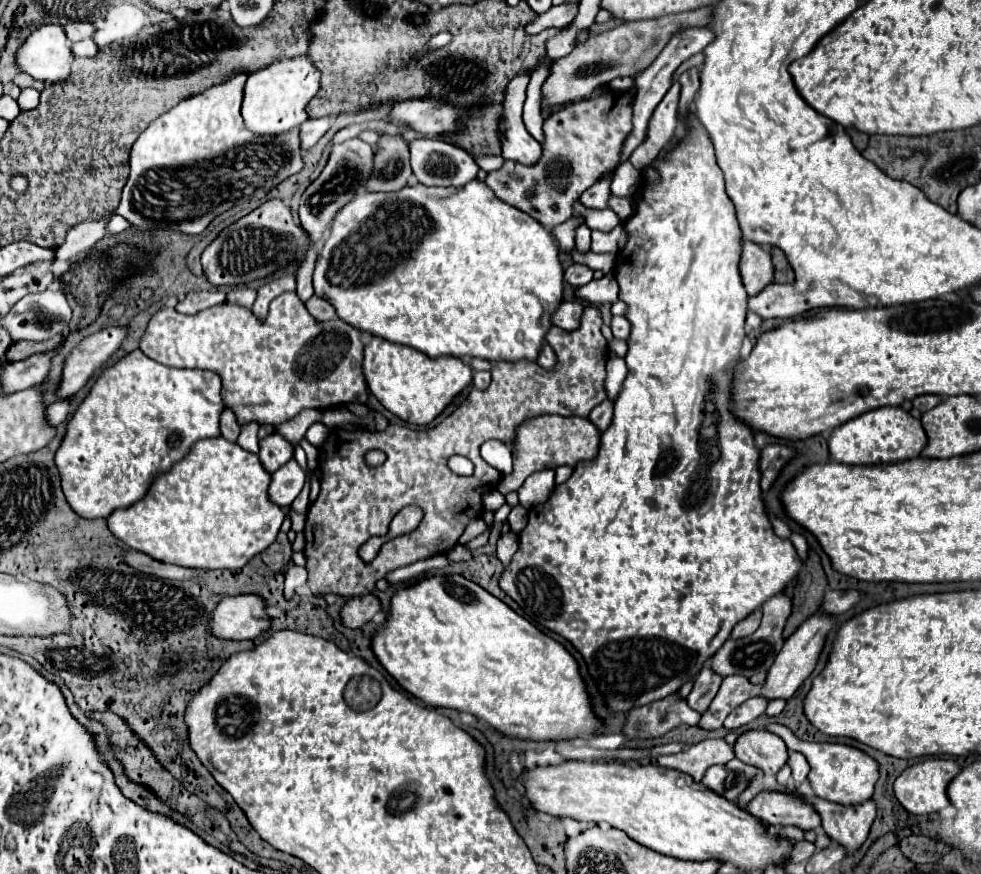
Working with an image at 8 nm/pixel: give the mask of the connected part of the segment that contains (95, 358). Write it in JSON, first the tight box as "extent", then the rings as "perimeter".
{"extent":[56,327,124,399],"perimeter":[[[106,327],[94,335],[84,337],[64,361],[56,395],[60,399],[70,399],[78,389],[82,389],[92,373],[100,369],[108,361],[108,357],[122,345],[124,337],[124,327]]]}

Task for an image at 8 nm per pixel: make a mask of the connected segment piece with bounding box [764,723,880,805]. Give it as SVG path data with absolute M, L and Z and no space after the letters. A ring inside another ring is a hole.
M770 723L764 727L770 733L776 733L778 737L784 739L784 743L788 745L790 751L800 751L804 753L804 757L810 763L810 775L808 781L814 789L814 793L826 801L838 803L838 805L860 805L864 801L868 801L872 797L874 791L874 783L878 779L878 763L868 757L866 753L862 753L856 747L850 745L842 745L842 743L810 743L810 741L802 741L796 735L792 735L790 729L786 729L784 725L778 723Z

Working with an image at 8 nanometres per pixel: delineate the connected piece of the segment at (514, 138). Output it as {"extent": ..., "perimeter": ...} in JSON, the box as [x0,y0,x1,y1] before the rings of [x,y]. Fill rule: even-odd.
{"extent":[500,73,540,165],"perimeter":[[[530,73],[516,75],[504,91],[504,111],[500,113],[500,143],[502,157],[524,165],[532,165],[540,159],[540,143],[526,131],[522,123],[522,105],[526,99],[526,85]]]}

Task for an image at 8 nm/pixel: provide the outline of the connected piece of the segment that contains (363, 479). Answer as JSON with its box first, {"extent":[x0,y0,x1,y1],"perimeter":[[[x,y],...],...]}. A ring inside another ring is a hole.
{"extent":[306,307,608,597],"perimeter":[[[588,307],[582,315],[582,327],[578,331],[564,331],[560,327],[552,327],[546,335],[548,345],[556,353],[556,367],[552,371],[544,371],[536,363],[526,363],[526,359],[520,359],[520,363],[494,363],[492,365],[492,383],[488,389],[476,389],[472,387],[466,399],[436,427],[424,429],[424,431],[410,431],[402,425],[388,425],[384,431],[368,433],[368,431],[346,431],[346,429],[334,429],[330,431],[320,451],[320,469],[322,469],[322,483],[320,483],[320,495],[318,503],[314,501],[308,509],[306,519],[306,571],[308,571],[308,587],[314,595],[328,595],[338,593],[344,597],[360,597],[374,589],[374,581],[384,577],[384,573],[410,565],[414,561],[432,557],[432,555],[444,555],[450,551],[458,537],[462,535],[464,527],[470,519],[476,519],[482,515],[482,495],[486,491],[496,489],[500,481],[500,473],[490,467],[480,457],[480,445],[488,439],[498,439],[506,445],[512,445],[516,427],[532,415],[544,415],[544,413],[560,413],[564,417],[588,417],[588,413],[600,405],[606,399],[604,389],[604,375],[606,375],[606,353],[608,343],[600,333],[602,317],[598,309]],[[370,449],[380,449],[386,453],[386,463],[378,467],[370,467],[364,461],[364,455]],[[450,455],[464,455],[474,463],[474,473],[470,477],[460,477],[448,469],[448,457]],[[406,505],[418,505],[424,511],[422,523],[400,537],[394,537],[386,541],[378,553],[378,557],[368,565],[364,563],[356,553],[360,545],[370,539],[372,535],[384,537],[390,529],[390,521],[394,515],[406,507]]]}

